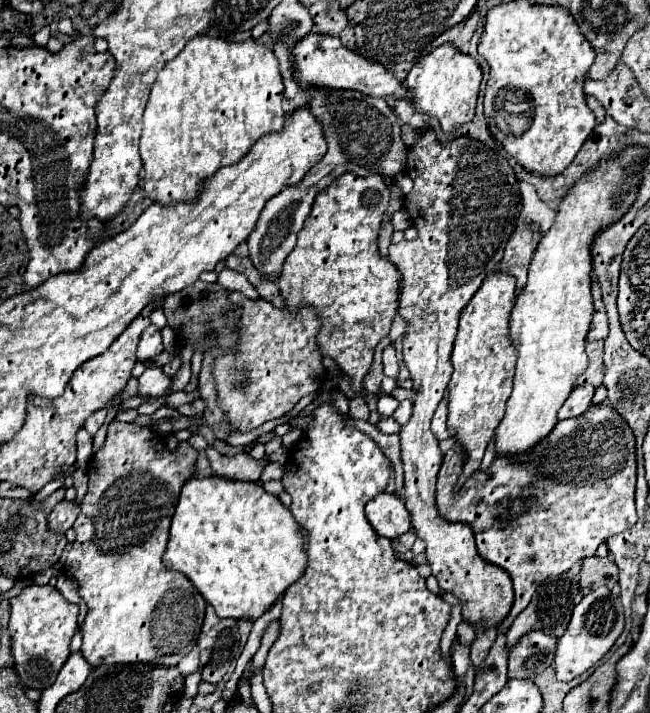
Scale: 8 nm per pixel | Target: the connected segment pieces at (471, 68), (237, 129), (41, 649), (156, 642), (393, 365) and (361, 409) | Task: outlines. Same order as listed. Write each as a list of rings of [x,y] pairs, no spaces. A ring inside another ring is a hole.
[[[444,43],[424,55],[410,69],[406,87],[410,89],[410,101],[418,111],[438,117],[444,133],[452,133],[456,127],[468,123],[474,117],[478,89],[482,81],[482,67],[466,53],[458,51],[452,43]]]
[[[206,35],[190,39],[182,53],[160,69],[144,111],[140,157],[144,163],[146,195],[164,205],[170,201],[194,201],[206,177],[212,177],[224,165],[240,161],[262,135],[282,129],[282,93],[284,83],[278,59],[268,45],[256,39],[226,43],[222,37]]]
[[[30,585],[24,587],[22,593],[10,599],[12,615],[8,623],[10,639],[12,639],[12,657],[14,669],[20,675],[24,687],[32,689],[48,689],[62,665],[70,655],[70,639],[76,631],[78,621],[78,605],[68,603],[58,589],[50,585]]]
[[[112,421],[108,425],[108,435],[106,435],[106,441],[104,441],[104,447],[92,457],[90,465],[88,465],[88,475],[90,475],[90,483],[88,483],[88,493],[86,497],[82,499],[82,511],[74,523],[74,531],[76,531],[76,541],[72,543],[72,549],[68,553],[68,561],[66,561],[66,571],[76,579],[78,583],[78,593],[80,597],[86,601],[88,605],[88,615],[86,615],[86,621],[82,625],[82,637],[84,637],[84,643],[82,643],[82,653],[84,653],[84,659],[90,663],[90,665],[100,665],[100,663],[162,663],[162,665],[170,665],[170,667],[176,667],[178,661],[188,655],[192,651],[192,647],[196,645],[196,639],[200,635],[200,627],[202,627],[202,621],[204,621],[204,609],[206,609],[206,601],[204,597],[198,593],[198,589],[190,583],[190,579],[182,573],[176,573],[176,571],[170,571],[164,567],[162,563],[162,553],[166,549],[166,543],[168,543],[168,531],[170,531],[170,521],[172,521],[172,515],[174,515],[174,509],[176,509],[176,503],[178,503],[178,497],[180,497],[180,489],[182,485],[186,483],[186,479],[192,479],[194,477],[194,465],[196,465],[196,457],[198,457],[198,451],[192,449],[188,445],[188,441],[180,441],[176,445],[174,451],[170,451],[166,447],[166,443],[150,429],[146,427],[138,427],[134,423],[120,423],[120,421]]]
[[[392,345],[384,349],[384,375],[392,377],[392,379],[398,377],[398,359],[396,359]]]
[[[356,397],[356,399],[350,399],[350,413],[348,413],[352,419],[362,419],[362,421],[368,421],[370,417],[370,411],[368,411],[368,405],[362,397]]]

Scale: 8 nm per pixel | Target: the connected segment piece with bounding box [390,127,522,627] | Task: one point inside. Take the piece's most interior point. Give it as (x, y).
(465, 202)

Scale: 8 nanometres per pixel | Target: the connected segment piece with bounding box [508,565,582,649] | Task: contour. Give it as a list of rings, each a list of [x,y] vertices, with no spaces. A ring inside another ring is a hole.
[[[576,565],[576,567],[572,567],[570,571],[566,571],[566,573],[562,573],[562,575],[558,575],[558,577],[554,577],[554,579],[548,579],[548,581],[544,581],[540,587],[538,587],[538,591],[534,593],[534,597],[532,597],[532,601],[530,601],[530,605],[514,619],[514,623],[512,623],[512,627],[510,627],[510,631],[508,631],[508,649],[524,635],[524,633],[528,633],[528,631],[534,631],[534,629],[540,629],[540,631],[544,631],[546,635],[550,635],[550,637],[562,637],[564,635],[564,631],[566,631],[566,627],[568,627],[568,623],[570,623],[570,615],[572,615],[572,609],[576,607],[576,603],[580,603],[580,567]]]

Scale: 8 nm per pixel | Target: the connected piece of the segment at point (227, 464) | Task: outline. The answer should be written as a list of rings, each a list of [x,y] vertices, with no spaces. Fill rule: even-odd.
[[[208,447],[206,453],[210,457],[214,475],[232,479],[232,481],[250,481],[250,483],[260,481],[262,461],[252,459],[248,453],[238,453],[234,457],[228,457],[228,455],[222,455],[220,451],[216,451],[214,447]]]

